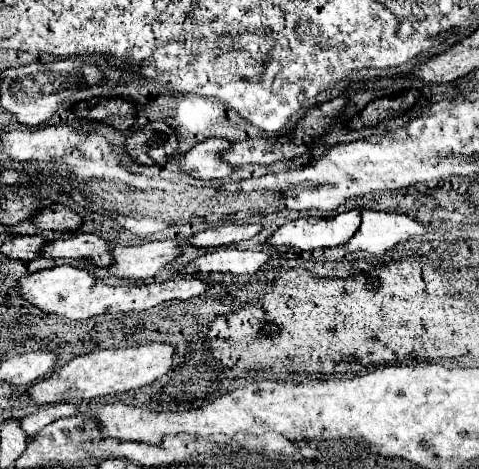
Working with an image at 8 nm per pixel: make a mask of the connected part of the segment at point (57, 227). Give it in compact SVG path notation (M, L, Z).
M53 203L51 207L41 209L33 217L33 223L41 229L51 229L51 231L77 231L83 225L83 219L73 209L61 203Z

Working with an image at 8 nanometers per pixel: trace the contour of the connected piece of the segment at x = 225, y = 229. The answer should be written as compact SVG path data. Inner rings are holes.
M223 225L215 229L199 231L191 237L191 245L195 247L225 247L249 239L261 231L261 225Z

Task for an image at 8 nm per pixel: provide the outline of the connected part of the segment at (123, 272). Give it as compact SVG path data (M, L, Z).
M173 239L141 243L133 247L115 245L115 261L109 269L125 279L149 279L167 263L175 261L181 249L183 247L179 247L179 243Z

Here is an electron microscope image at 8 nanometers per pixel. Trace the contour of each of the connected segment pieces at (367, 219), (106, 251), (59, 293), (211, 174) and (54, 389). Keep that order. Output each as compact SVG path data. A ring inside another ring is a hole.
M361 209L361 227L357 229L355 237L351 237L351 241L347 241L345 245L351 251L385 253L395 243L419 235L427 235L427 227L405 213Z
M75 233L65 239L57 239L45 245L43 257L51 259L85 259L97 267L109 267L113 261L113 243L101 239L95 233Z
M57 265L51 269L41 269L37 273L31 273L23 279L19 279L19 293L37 305L41 311L63 315L67 319L87 319L95 317L99 313L123 313L123 311L141 311L155 305L161 305L165 301L173 299L191 299L195 295L201 295L203 291L211 289L211 281L203 279L169 279L165 283L149 283L149 285L119 285L111 287L95 279L87 269L79 269L73 265Z
M211 137L207 141L197 143L181 161L181 169L191 177L209 181L209 179L225 179L235 173L235 165L227 165L223 153L231 149L233 141Z
M147 343L141 347L127 349L99 349L87 355L79 355L63 367L55 369L47 381L39 381L31 385L31 399L37 405L45 403L61 403L61 401L79 401L93 399L99 395L123 393L129 389L139 389L155 379L163 377L173 365L173 347L169 343Z

